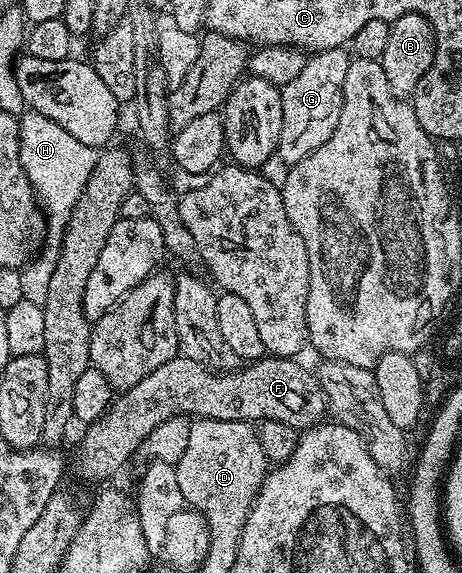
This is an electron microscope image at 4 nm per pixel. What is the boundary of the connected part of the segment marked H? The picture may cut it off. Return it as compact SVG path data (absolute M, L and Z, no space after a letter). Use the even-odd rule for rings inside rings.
M34 112L22 113L19 125L21 167L27 180L33 185L33 192L39 199L42 211L47 215L48 242L48 245L20 271L21 292L24 301L41 305L46 302L48 284L51 284L51 272L57 263L57 251L61 245L61 237L65 235L67 220L83 188L87 188L87 180L97 163L98 151L80 140L75 140L75 137L58 123ZM50 244L53 246L49 246Z

